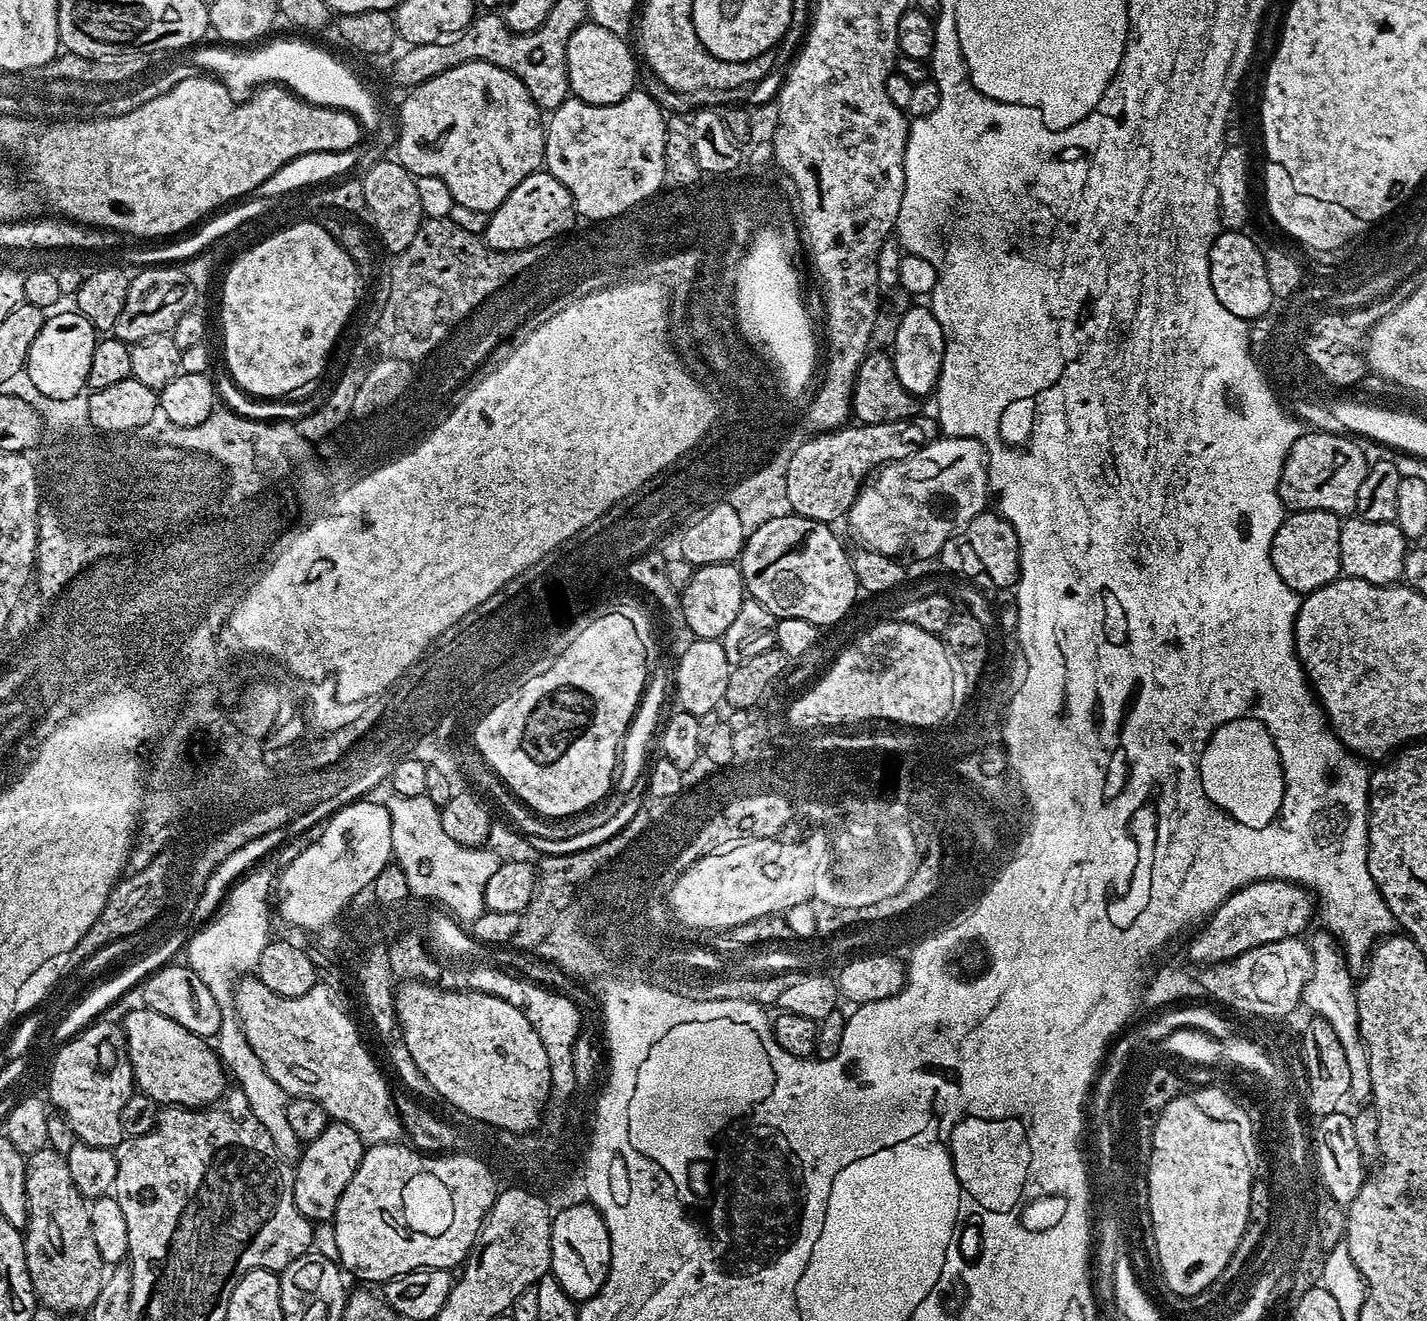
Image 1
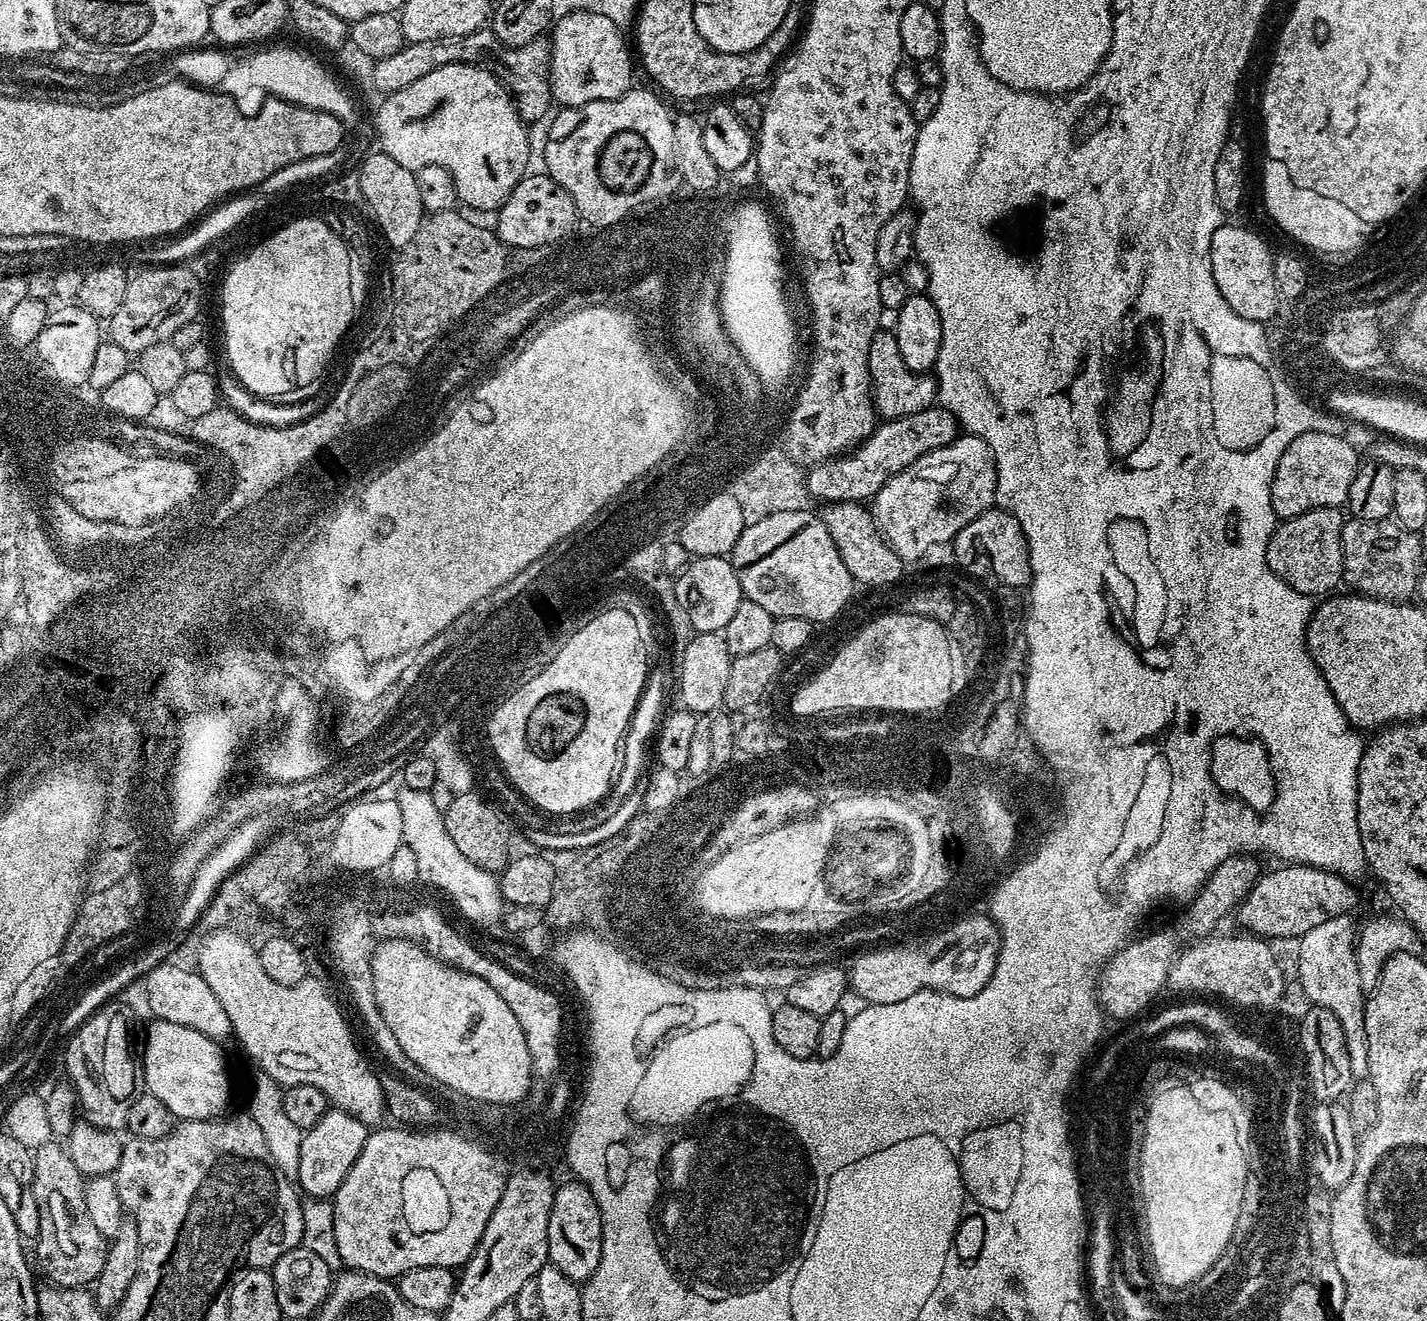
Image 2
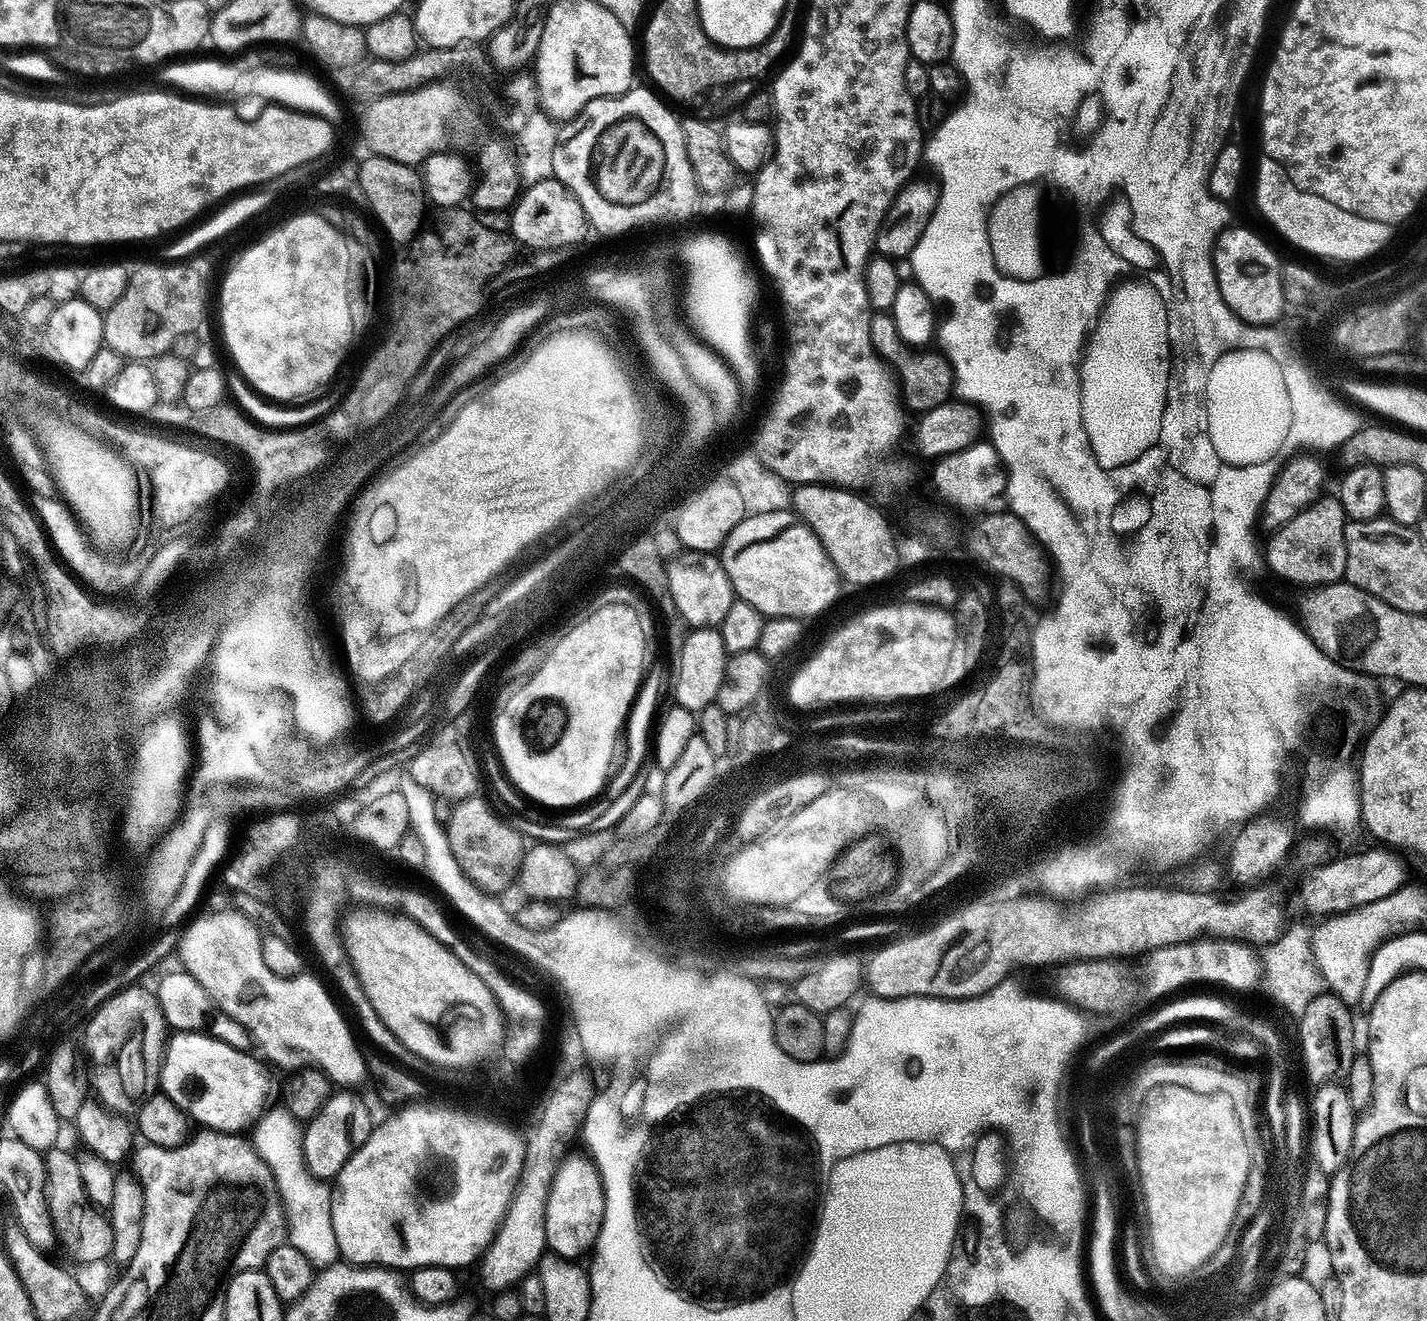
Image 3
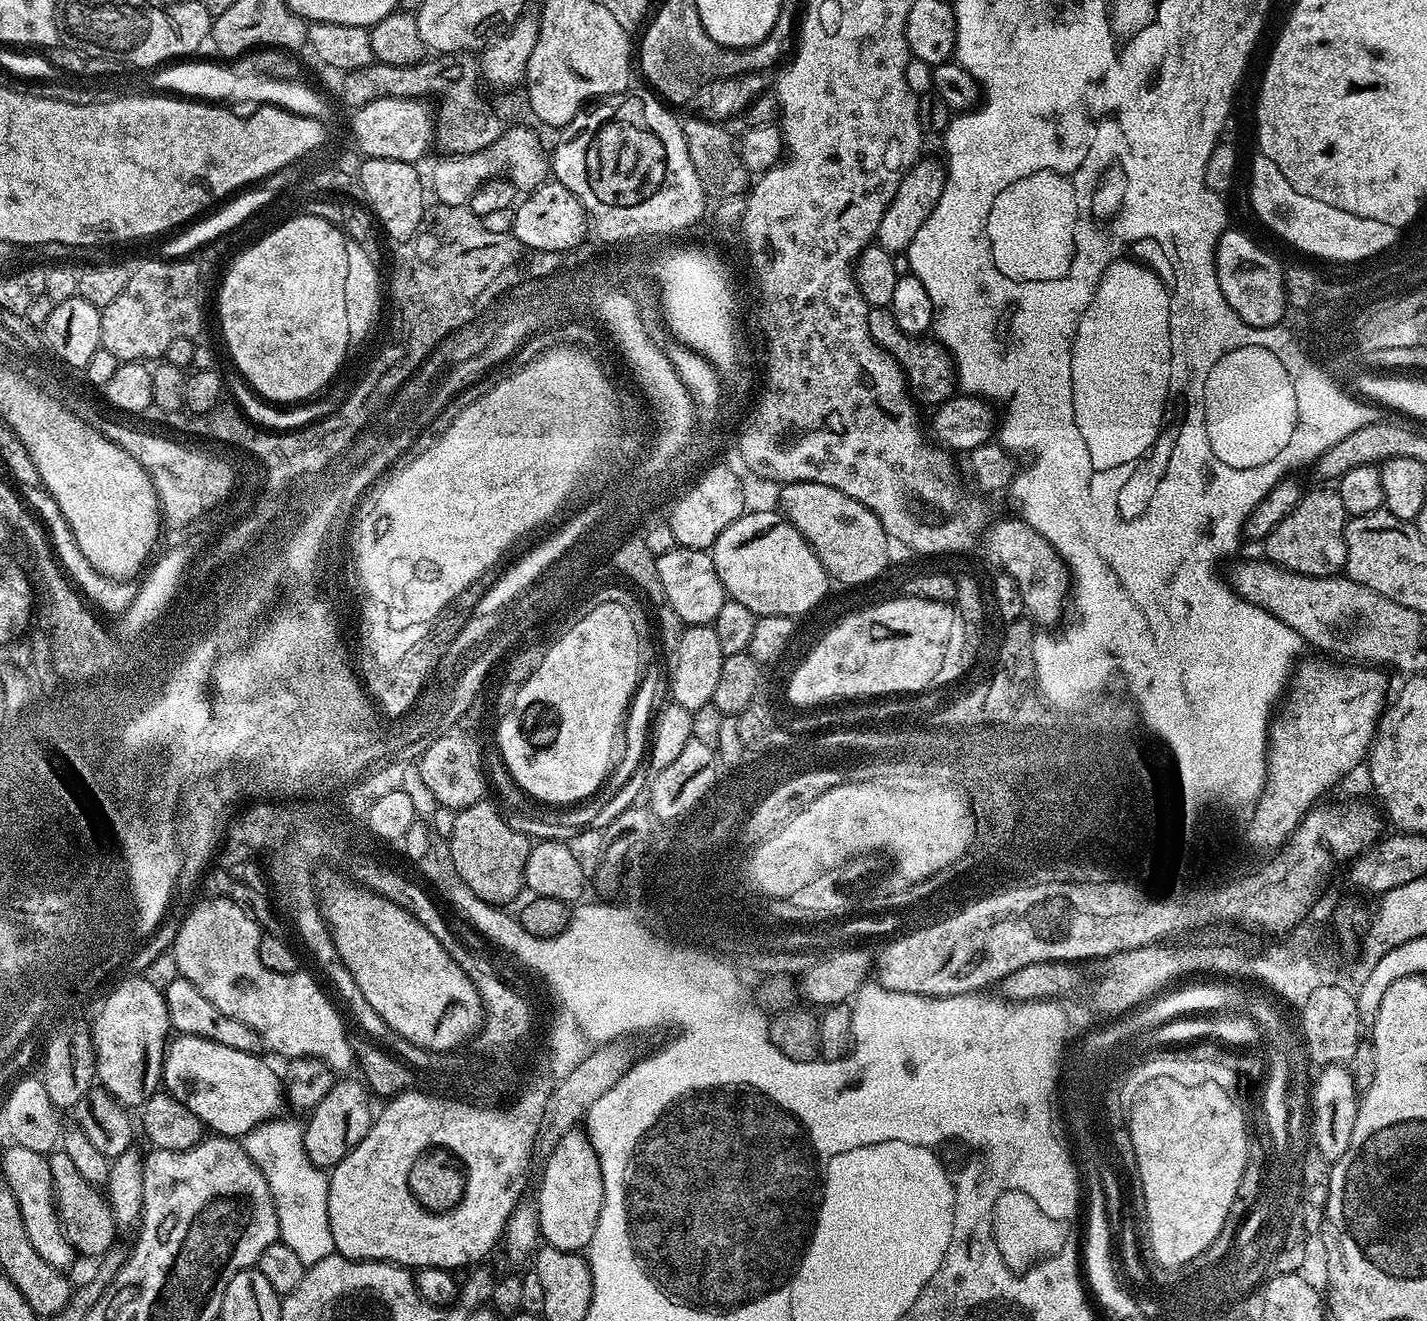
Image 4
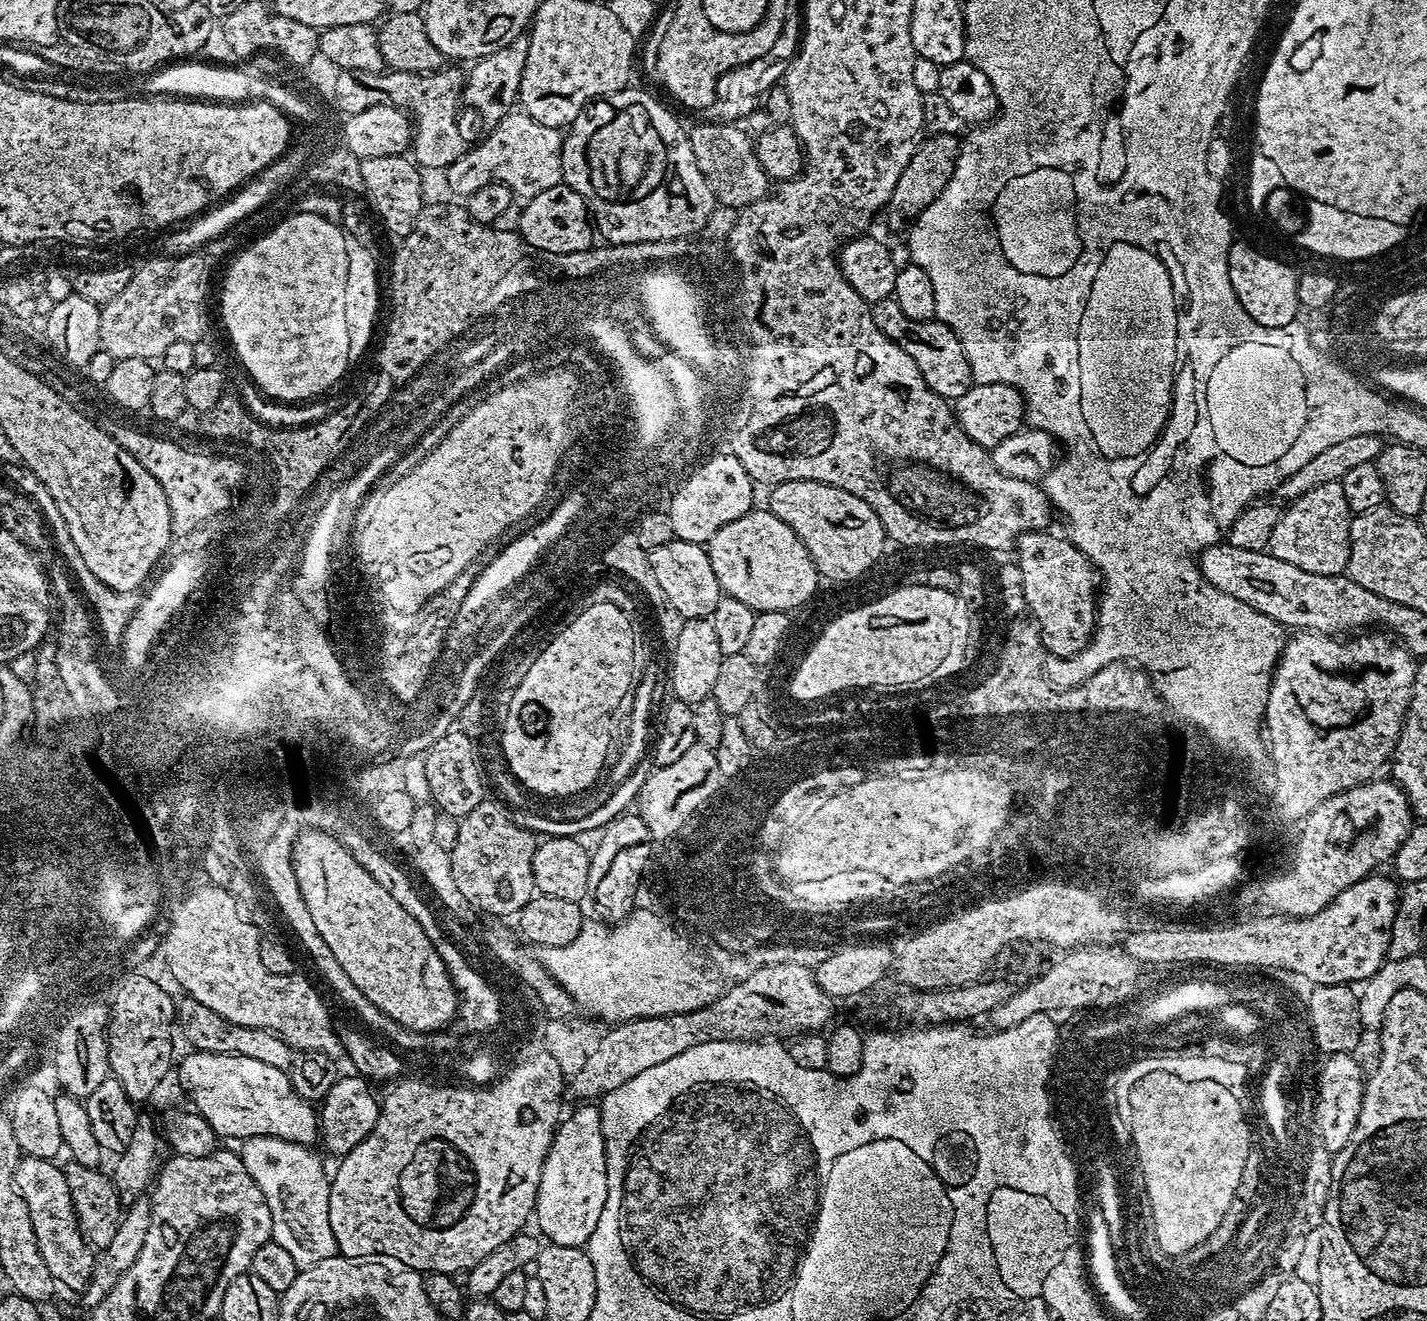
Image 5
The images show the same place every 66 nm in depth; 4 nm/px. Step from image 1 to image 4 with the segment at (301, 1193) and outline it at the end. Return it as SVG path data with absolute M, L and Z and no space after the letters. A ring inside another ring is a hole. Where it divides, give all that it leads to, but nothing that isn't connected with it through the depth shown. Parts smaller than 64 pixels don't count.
M348 1078L337 1079L330 1094L326 1094L326 1098L322 1098L322 1102L318 1102L318 1106L312 1109L307 1117L308 1125L305 1123L302 1128L306 1154L312 1165L321 1170L335 1168L338 1162L342 1162L342 1158L356 1149L358 1142L362 1142L362 1138L366 1138L372 1128L374 1108L372 1112L368 1105L370 1093L367 1087L359 1079L344 1079Z

